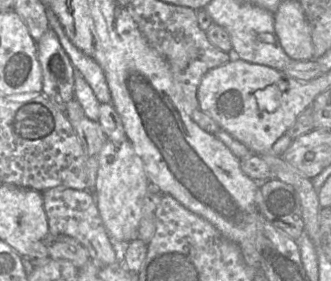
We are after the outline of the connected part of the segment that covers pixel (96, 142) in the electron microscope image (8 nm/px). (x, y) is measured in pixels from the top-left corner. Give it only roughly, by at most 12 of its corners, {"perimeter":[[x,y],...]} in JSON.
{"perimeter":[[73,98],[66,116],[83,147],[85,160],[109,140],[97,121],[90,120]]}

